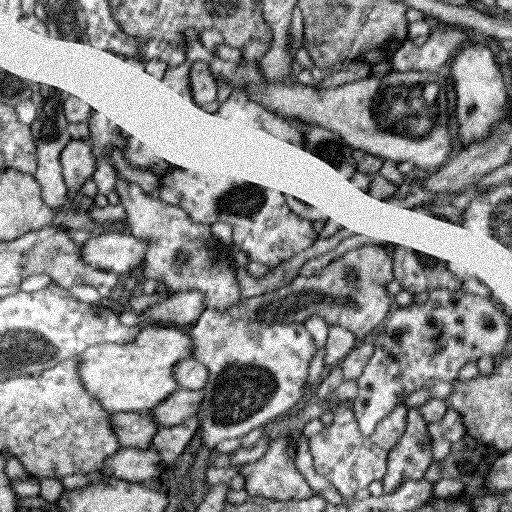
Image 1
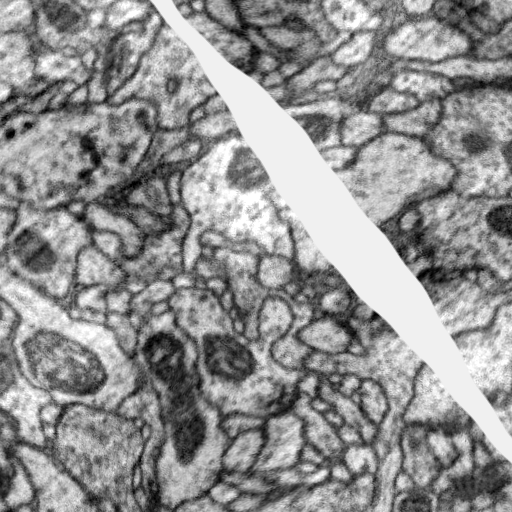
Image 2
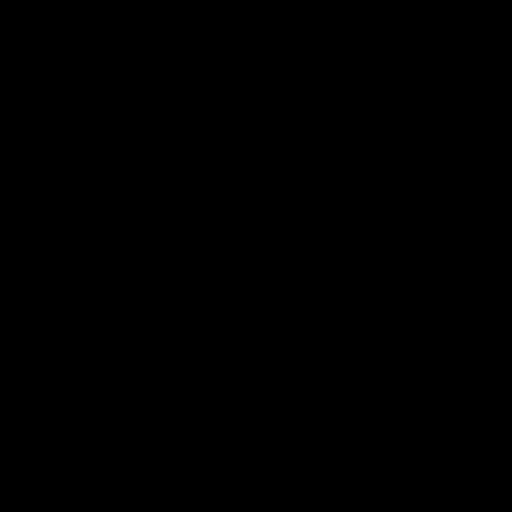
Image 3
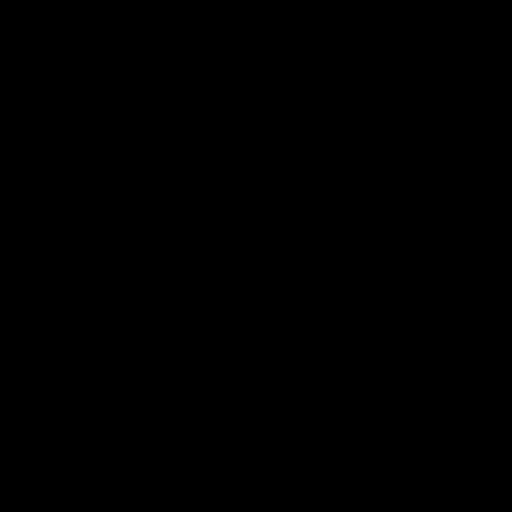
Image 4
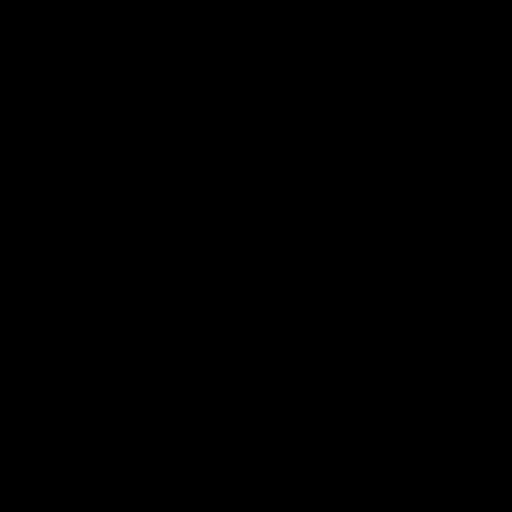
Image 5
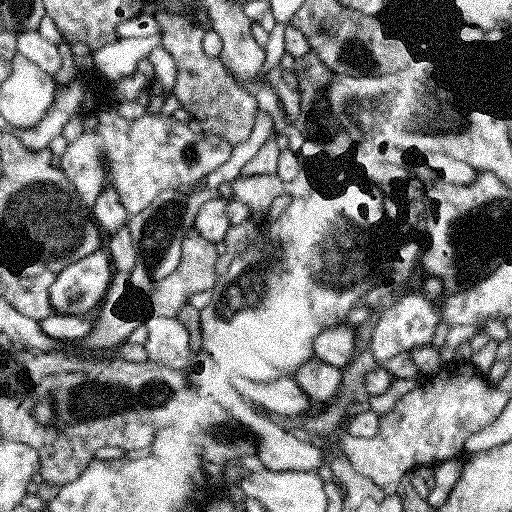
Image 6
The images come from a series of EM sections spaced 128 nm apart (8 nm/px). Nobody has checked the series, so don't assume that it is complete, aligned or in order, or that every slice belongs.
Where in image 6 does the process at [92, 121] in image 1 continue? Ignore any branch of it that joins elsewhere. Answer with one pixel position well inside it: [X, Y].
[210, 92]

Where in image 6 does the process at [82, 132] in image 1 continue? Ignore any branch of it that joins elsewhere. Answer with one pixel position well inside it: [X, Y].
[139, 160]

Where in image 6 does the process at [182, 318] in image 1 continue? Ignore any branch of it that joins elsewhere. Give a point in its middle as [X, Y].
[261, 192]

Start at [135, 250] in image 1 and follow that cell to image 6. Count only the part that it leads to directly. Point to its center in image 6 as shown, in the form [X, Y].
[214, 220]

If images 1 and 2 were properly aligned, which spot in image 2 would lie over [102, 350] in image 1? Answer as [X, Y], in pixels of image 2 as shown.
[444, 198]

